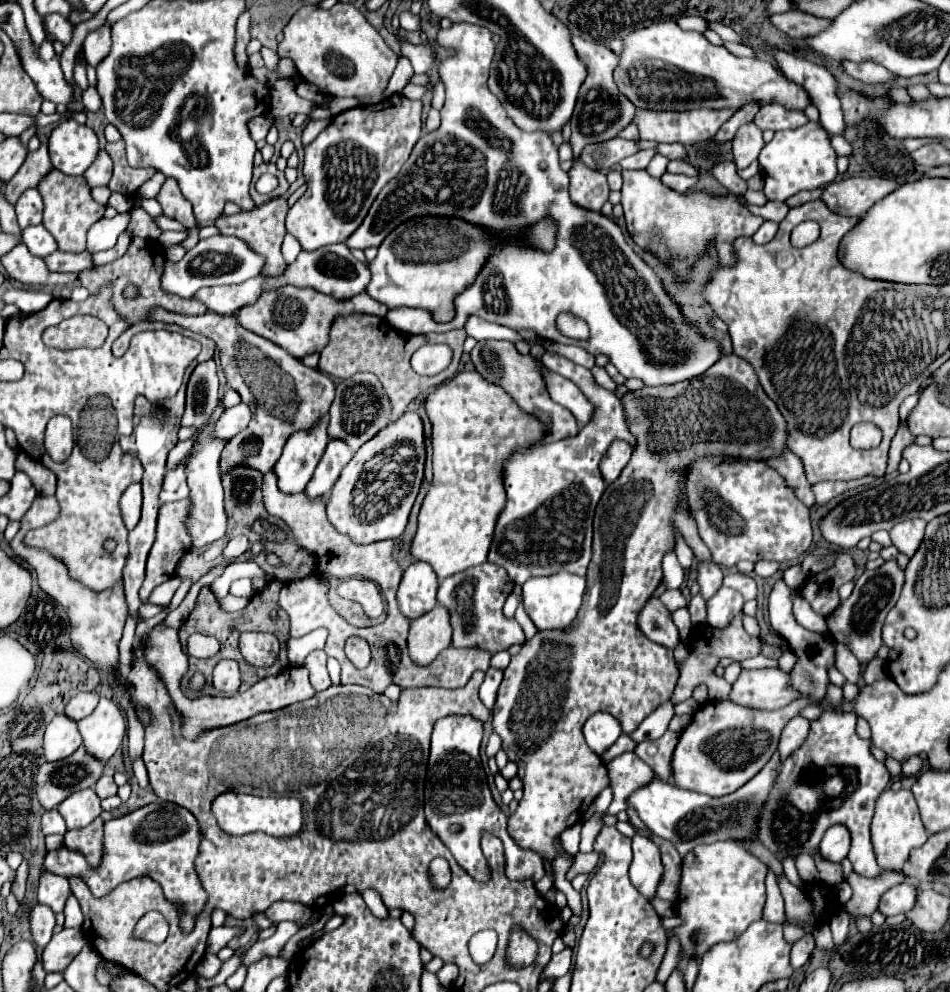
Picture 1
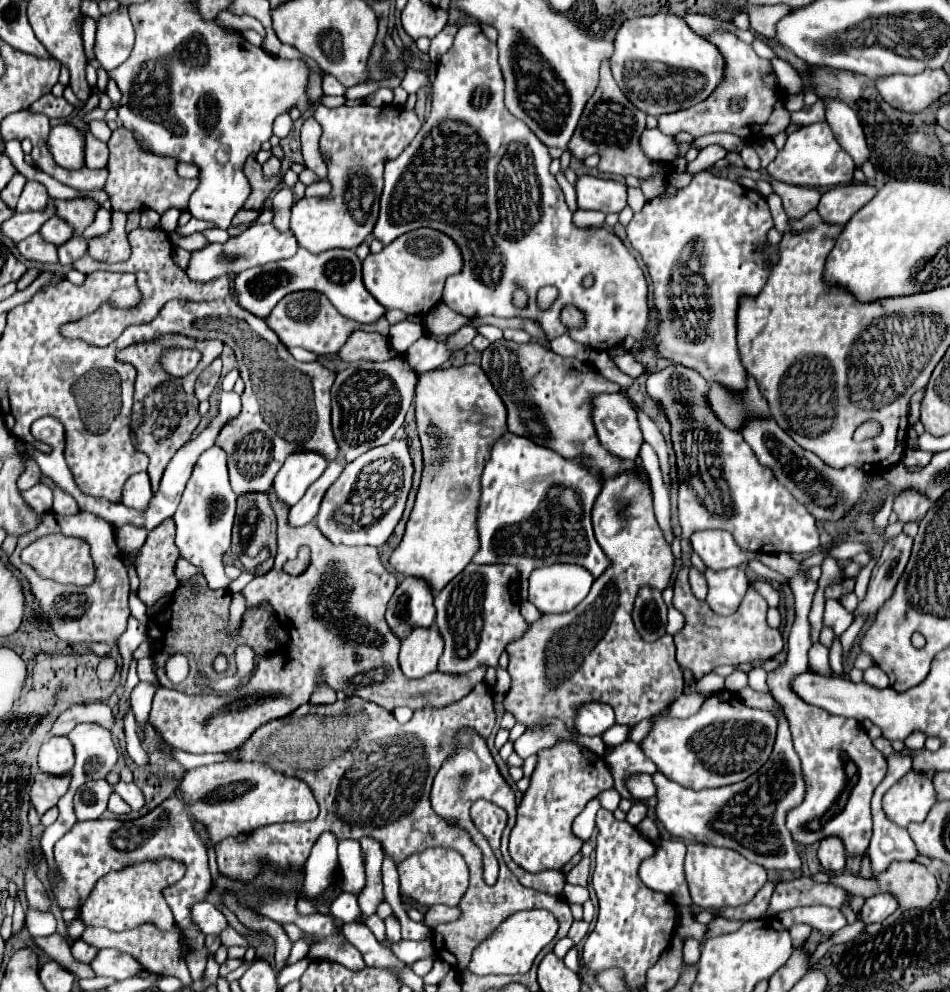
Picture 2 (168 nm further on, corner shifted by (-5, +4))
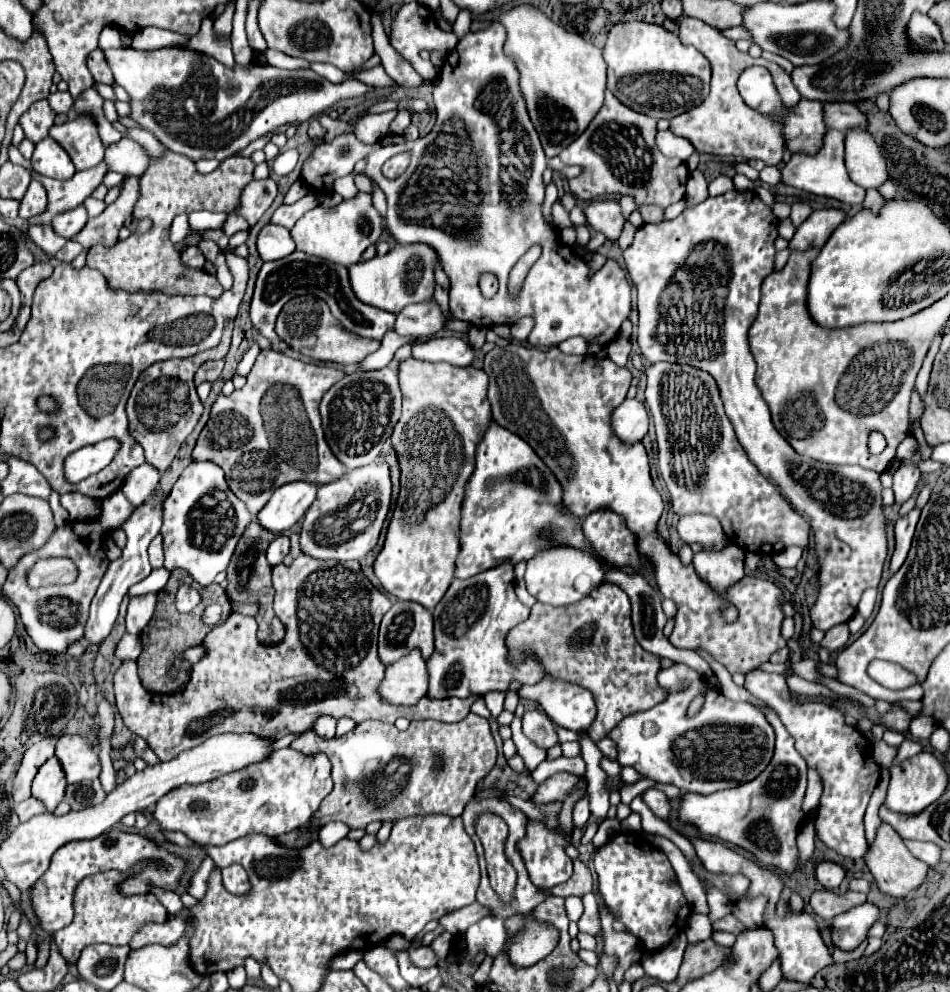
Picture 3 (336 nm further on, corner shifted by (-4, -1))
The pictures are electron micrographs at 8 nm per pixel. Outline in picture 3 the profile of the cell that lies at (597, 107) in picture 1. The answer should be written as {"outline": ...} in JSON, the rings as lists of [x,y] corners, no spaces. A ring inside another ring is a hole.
{"outline":[[[607,91],[605,105],[595,115],[595,121],[587,127],[587,131],[579,139],[575,139],[569,147],[565,147],[559,153],[559,159],[565,165],[581,167],[581,175],[575,179],[569,179],[571,193],[581,201],[593,201],[593,199],[603,199],[603,197],[611,197],[611,195],[619,195],[619,197],[631,195],[635,199],[637,207],[657,205],[661,209],[669,207],[671,203],[681,201],[685,197],[685,183],[689,179],[689,169],[687,169],[685,161],[667,159],[667,157],[663,157],[663,153],[659,153],[659,149],[655,145],[655,133],[657,133],[657,119],[647,117],[643,113],[635,113],[633,109],[619,103],[619,99],[611,91]]]}

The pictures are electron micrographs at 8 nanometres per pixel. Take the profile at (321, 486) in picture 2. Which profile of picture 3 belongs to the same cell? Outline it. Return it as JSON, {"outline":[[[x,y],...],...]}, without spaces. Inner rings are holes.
{"outline":[[[281,535],[281,537],[275,539],[275,541],[269,545],[269,549],[267,549],[267,561],[269,561],[269,565],[275,567],[275,565],[283,563],[283,557],[287,555],[287,551],[289,551],[289,537]]]}

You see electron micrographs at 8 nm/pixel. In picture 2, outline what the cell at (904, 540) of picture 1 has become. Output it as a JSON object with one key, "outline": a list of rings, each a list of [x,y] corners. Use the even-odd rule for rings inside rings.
{"outline":[[[902,492],[894,500],[894,512],[898,516],[898,522],[902,524],[920,522],[920,518],[924,518],[924,512],[928,512],[928,508],[930,500],[918,492]]]}

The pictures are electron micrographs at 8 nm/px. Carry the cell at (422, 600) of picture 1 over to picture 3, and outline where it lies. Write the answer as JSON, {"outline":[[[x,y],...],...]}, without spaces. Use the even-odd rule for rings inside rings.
{"outline":[[[397,601],[391,605],[391,609],[385,613],[379,629],[379,659],[383,665],[391,665],[399,661],[399,657],[405,657],[413,649],[419,649],[423,659],[429,659],[433,653],[433,617],[427,609],[423,609],[417,603],[411,601]]]}

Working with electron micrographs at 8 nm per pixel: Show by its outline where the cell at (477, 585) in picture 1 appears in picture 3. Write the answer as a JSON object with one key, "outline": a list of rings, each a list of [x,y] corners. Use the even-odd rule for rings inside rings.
{"outline":[[[505,561],[495,569],[483,571],[471,579],[455,579],[443,599],[433,609],[435,621],[435,653],[427,661],[431,699],[487,695],[491,691],[507,691],[513,681],[535,685],[543,679],[543,665],[527,655],[521,663],[509,663],[505,637],[521,621],[529,617],[529,607],[519,603],[513,591],[513,563]]]}

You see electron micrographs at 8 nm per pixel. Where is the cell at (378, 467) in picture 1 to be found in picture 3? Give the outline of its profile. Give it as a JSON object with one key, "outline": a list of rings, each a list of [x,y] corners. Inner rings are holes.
{"outline":[[[371,463],[349,471],[339,481],[319,487],[313,505],[307,509],[301,525],[301,553],[315,559],[351,561],[365,557],[377,543],[391,503],[389,467]]]}

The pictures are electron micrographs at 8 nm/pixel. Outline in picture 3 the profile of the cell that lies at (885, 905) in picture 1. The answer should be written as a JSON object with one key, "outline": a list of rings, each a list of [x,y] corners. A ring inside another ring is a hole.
{"outline":[[[871,903],[851,907],[831,919],[831,941],[841,951],[853,951],[867,937],[867,929],[877,921],[879,909]]]}

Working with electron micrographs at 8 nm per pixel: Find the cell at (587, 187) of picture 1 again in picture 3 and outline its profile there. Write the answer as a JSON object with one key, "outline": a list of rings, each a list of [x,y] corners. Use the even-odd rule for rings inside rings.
{"outline":[[[611,199],[589,201],[585,207],[585,217],[587,217],[587,223],[597,233],[603,233],[609,241],[617,241],[623,231],[623,225],[625,225],[619,203],[611,201]]]}

